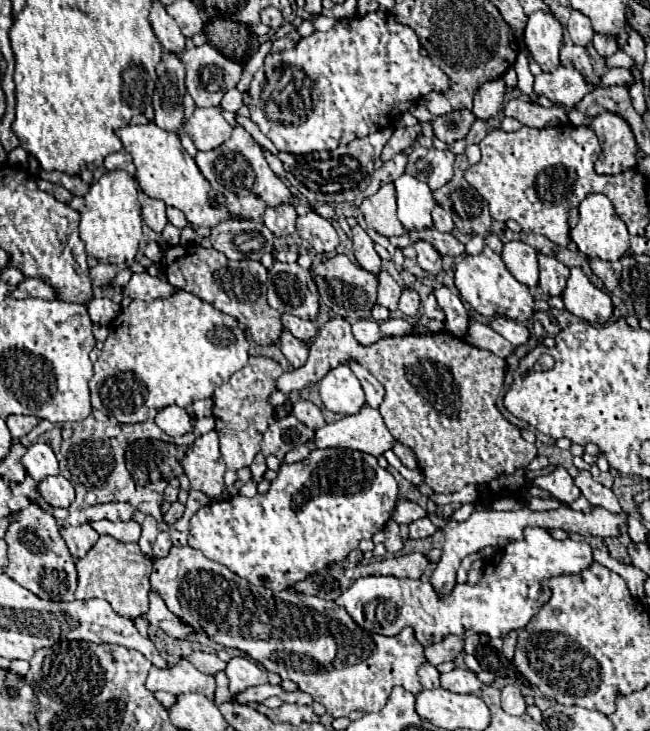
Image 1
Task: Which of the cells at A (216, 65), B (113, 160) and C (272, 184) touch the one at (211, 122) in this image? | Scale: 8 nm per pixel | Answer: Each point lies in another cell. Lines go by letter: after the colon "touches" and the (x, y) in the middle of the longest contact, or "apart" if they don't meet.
A: touches (207, 106)
B: apart
C: touches (220, 145)

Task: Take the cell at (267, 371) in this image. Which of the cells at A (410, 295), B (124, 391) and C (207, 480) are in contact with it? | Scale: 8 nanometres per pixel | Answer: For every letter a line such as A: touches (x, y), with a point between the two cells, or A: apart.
A: apart
B: touches (230, 376)
C: touches (219, 449)

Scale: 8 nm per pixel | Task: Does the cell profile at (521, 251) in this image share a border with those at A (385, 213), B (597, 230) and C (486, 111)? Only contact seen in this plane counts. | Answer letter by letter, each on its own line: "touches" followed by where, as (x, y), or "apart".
A: apart
B: apart
C: apart

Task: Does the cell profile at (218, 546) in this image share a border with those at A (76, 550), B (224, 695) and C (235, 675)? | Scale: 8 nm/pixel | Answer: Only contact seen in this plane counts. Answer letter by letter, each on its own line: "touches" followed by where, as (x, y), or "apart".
A: apart
B: apart
C: apart

